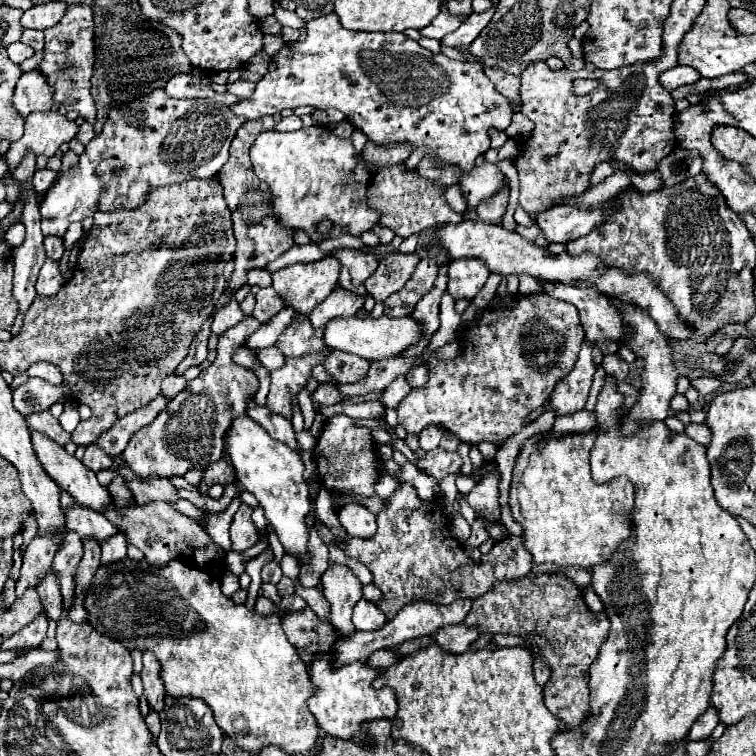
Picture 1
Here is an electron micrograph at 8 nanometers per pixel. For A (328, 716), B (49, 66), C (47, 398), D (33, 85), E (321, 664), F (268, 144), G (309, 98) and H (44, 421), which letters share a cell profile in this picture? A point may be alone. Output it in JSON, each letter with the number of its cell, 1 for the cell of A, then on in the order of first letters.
{"A":1,"B":2,"C":3,"D":4,"E":1,"F":5,"G":6,"H":7}

